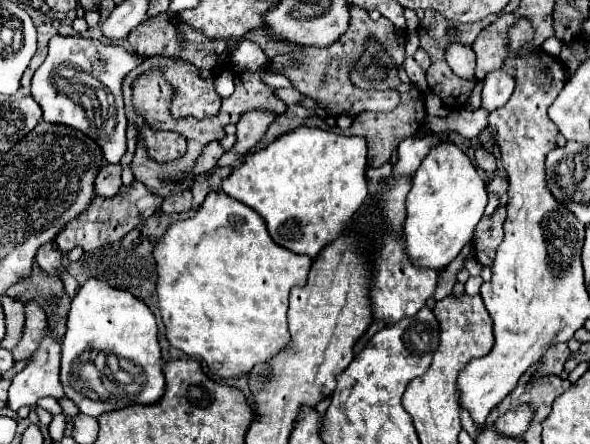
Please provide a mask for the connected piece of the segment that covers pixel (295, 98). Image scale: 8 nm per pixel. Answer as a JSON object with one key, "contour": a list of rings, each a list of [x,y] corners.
{"contour":[[[296,88],[276,90],[276,96],[280,96],[280,98],[286,102],[286,106],[298,106],[298,104],[304,100],[304,96],[302,96],[300,92],[296,92]]]}

